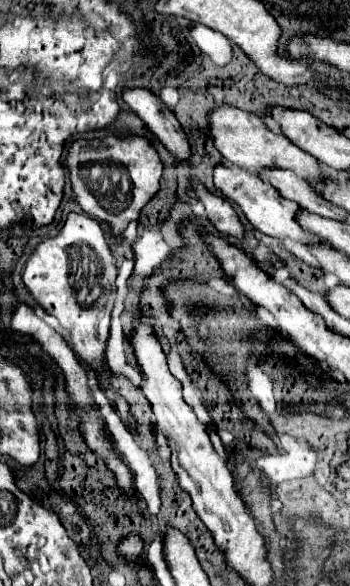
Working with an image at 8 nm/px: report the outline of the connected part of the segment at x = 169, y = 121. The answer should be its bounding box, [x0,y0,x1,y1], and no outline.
[124,90,190,162]

